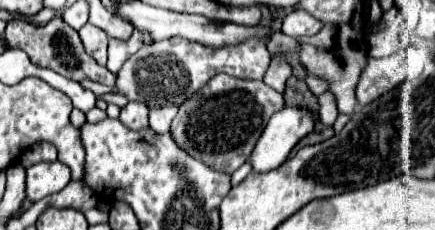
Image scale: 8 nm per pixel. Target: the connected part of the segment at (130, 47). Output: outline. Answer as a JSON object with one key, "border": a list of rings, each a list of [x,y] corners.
{"border":[[[134,31],[134,35],[128,41],[118,41],[118,39],[110,39],[110,47],[108,47],[108,69],[116,75],[120,71],[120,67],[126,63],[128,57],[132,57],[138,49],[142,47],[142,37],[138,31]]]}

